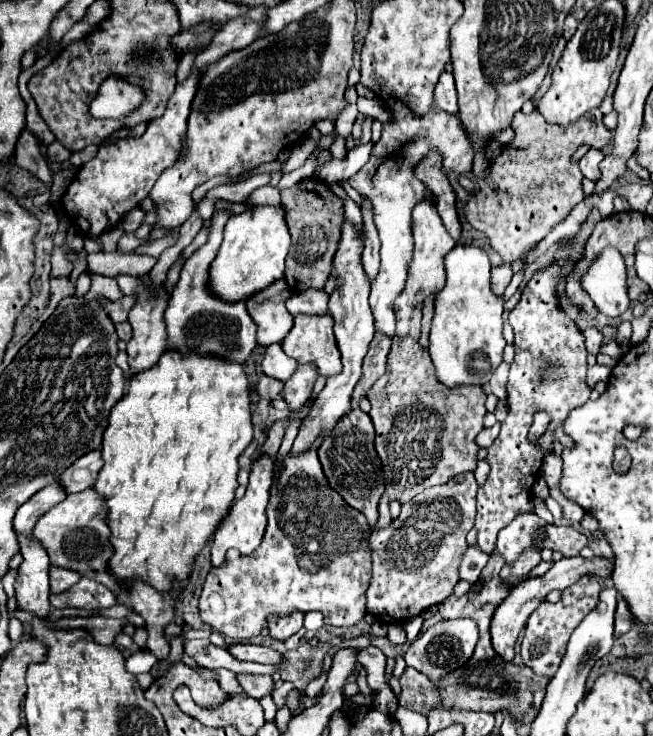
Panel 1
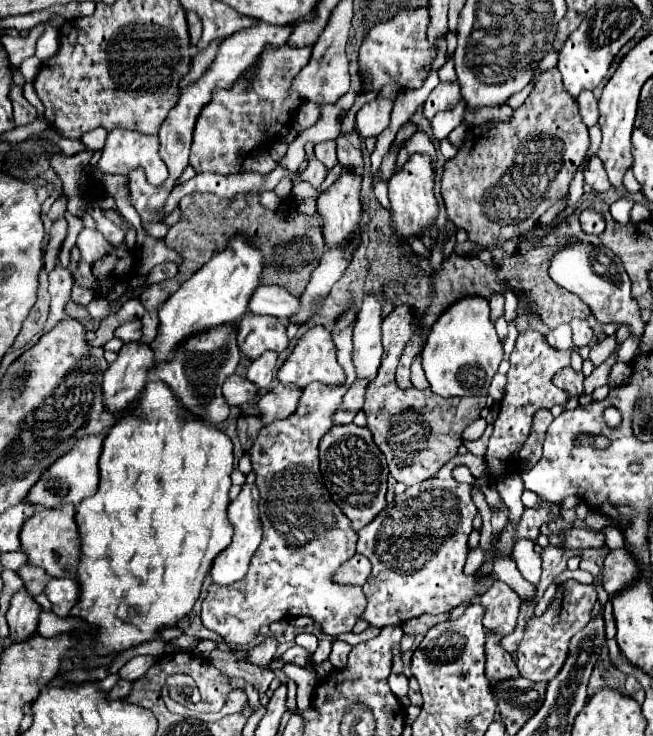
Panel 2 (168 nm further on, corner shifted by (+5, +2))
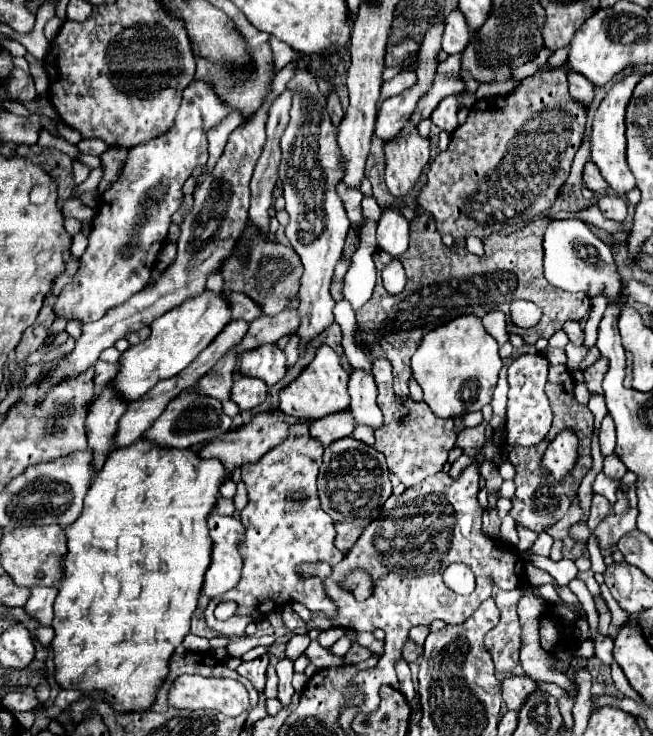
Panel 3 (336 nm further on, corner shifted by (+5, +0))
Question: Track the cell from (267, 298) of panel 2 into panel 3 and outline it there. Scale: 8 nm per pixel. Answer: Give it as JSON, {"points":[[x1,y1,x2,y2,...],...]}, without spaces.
{"points":[[229,293,229,303,231,303,233,319,245,319,247,323,251,323,253,319,257,319,257,317,263,315,261,305,257,305,245,293]]}

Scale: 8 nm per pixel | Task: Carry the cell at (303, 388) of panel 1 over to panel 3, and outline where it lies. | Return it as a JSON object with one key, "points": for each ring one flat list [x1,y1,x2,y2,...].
{"points":[[269,409,269,411,259,411,253,415,251,423,239,427,237,431,229,431,225,433,223,437,219,437,217,441,205,445,199,455,201,457,217,457,225,463,225,469,227,469,227,477,231,477,231,471,237,467,237,465,243,465,243,463,253,463,253,461,259,461,267,451,271,451,273,447,277,447,281,441,287,439,289,435,289,423,285,421,287,415,281,411,281,409]]}

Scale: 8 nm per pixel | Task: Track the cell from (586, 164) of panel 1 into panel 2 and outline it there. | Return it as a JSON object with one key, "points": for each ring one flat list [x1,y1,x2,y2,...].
{"points":[[591,157,583,173,585,173,585,183,589,183,595,191,603,193,603,191,607,191,611,187,611,183,607,179,607,173,605,173,603,163,601,163,599,157]]}

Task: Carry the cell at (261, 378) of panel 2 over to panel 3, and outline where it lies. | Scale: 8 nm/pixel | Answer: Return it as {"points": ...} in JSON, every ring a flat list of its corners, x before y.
{"points":[[241,377,233,385,231,399,241,407,241,411,245,411,245,409,253,409,259,403,263,403,265,395,267,395,265,381,253,379,253,377]]}

